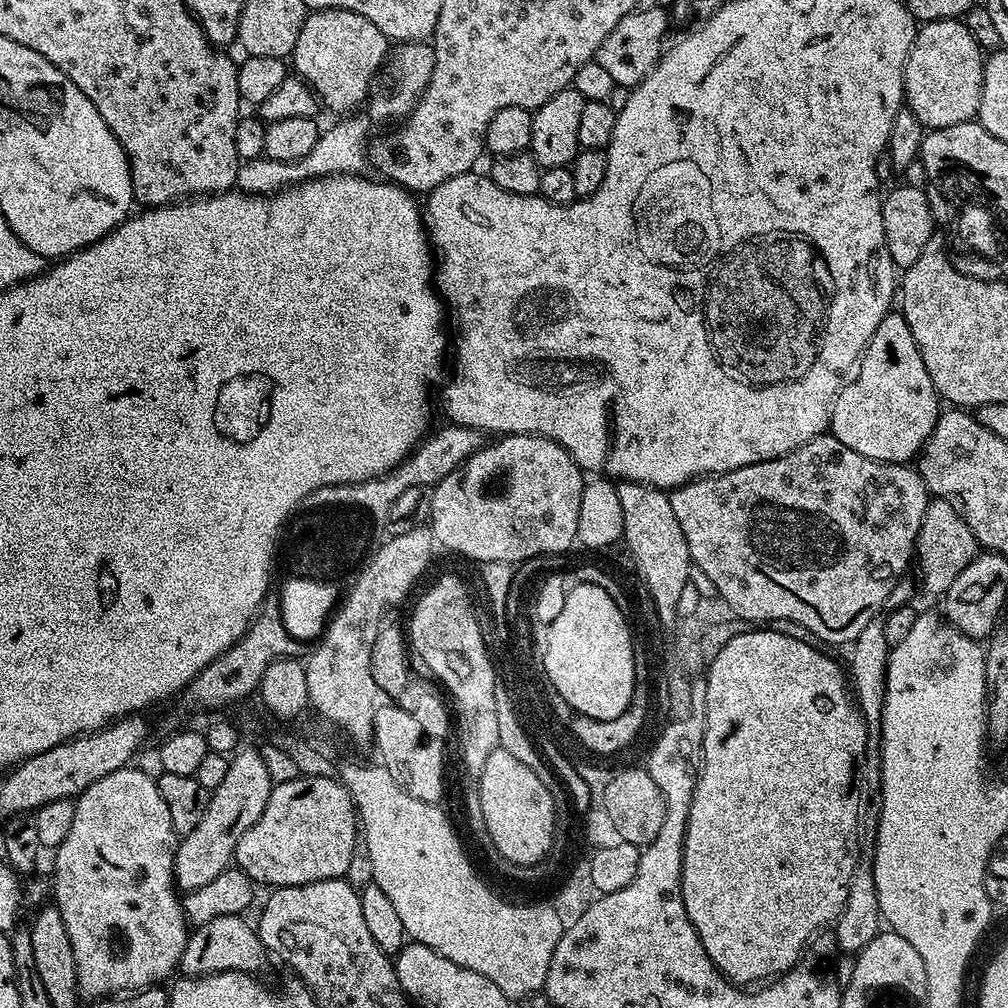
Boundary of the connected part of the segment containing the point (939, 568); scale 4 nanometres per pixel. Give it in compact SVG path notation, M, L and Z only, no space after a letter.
M948 498L929 499L926 514L922 518L922 526L918 530L916 550L914 553L915 567L920 567L920 584L936 598L954 586L954 578L970 566L970 562L978 554L978 545L970 526L957 505Z

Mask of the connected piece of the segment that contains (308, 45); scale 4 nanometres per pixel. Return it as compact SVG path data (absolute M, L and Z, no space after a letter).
M312 10L305 15L298 42L290 57L291 67L313 92L325 109L336 114L352 114L369 97L370 85L377 79L390 55L388 37L362 14L350 10Z

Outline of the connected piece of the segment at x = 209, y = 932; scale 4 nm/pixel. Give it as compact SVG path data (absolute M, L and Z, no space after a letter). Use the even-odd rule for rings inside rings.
M222 914L222 918L213 918L205 924L195 925L184 947L179 971L188 978L213 976L219 972L261 974L266 971L270 953L260 941L255 927L251 923L247 924L244 919L243 915Z

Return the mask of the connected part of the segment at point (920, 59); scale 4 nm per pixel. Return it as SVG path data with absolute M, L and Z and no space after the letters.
M926 20L916 29L914 46L904 67L904 98L907 111L913 112L925 129L958 126L973 119L979 113L982 98L982 74L984 73L985 53L974 42L967 23L959 20Z

